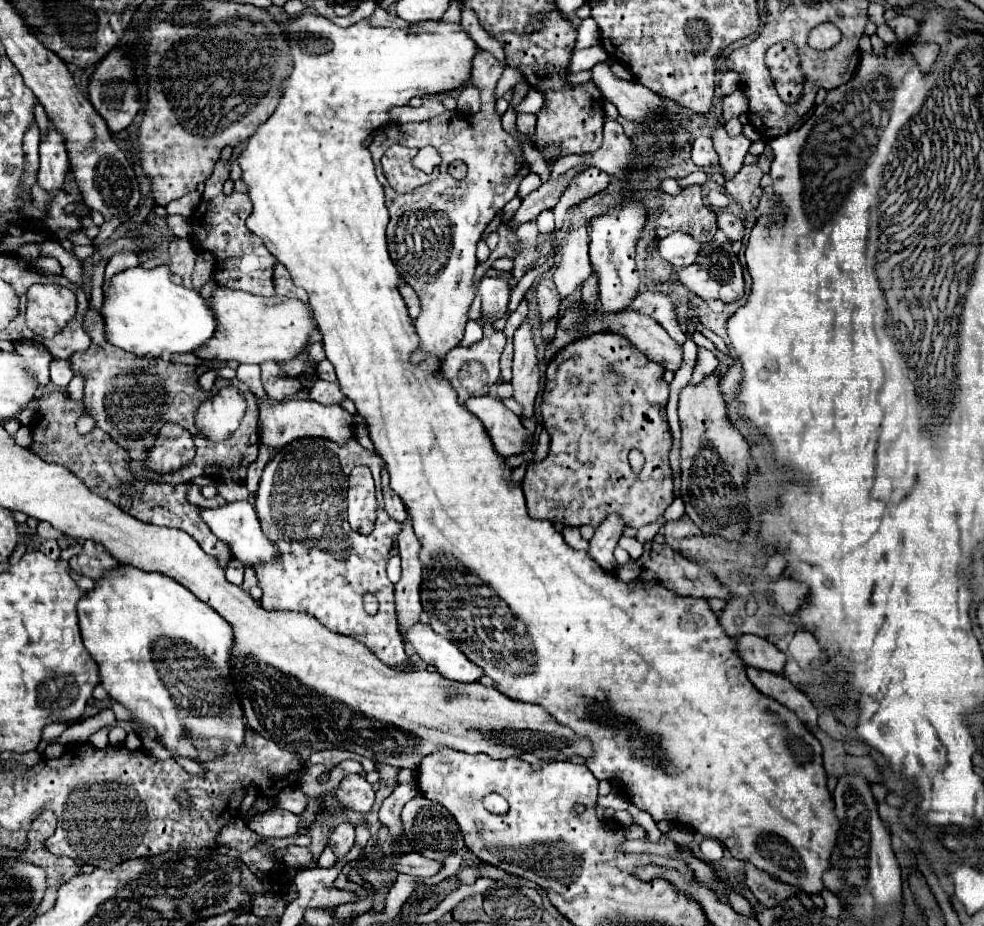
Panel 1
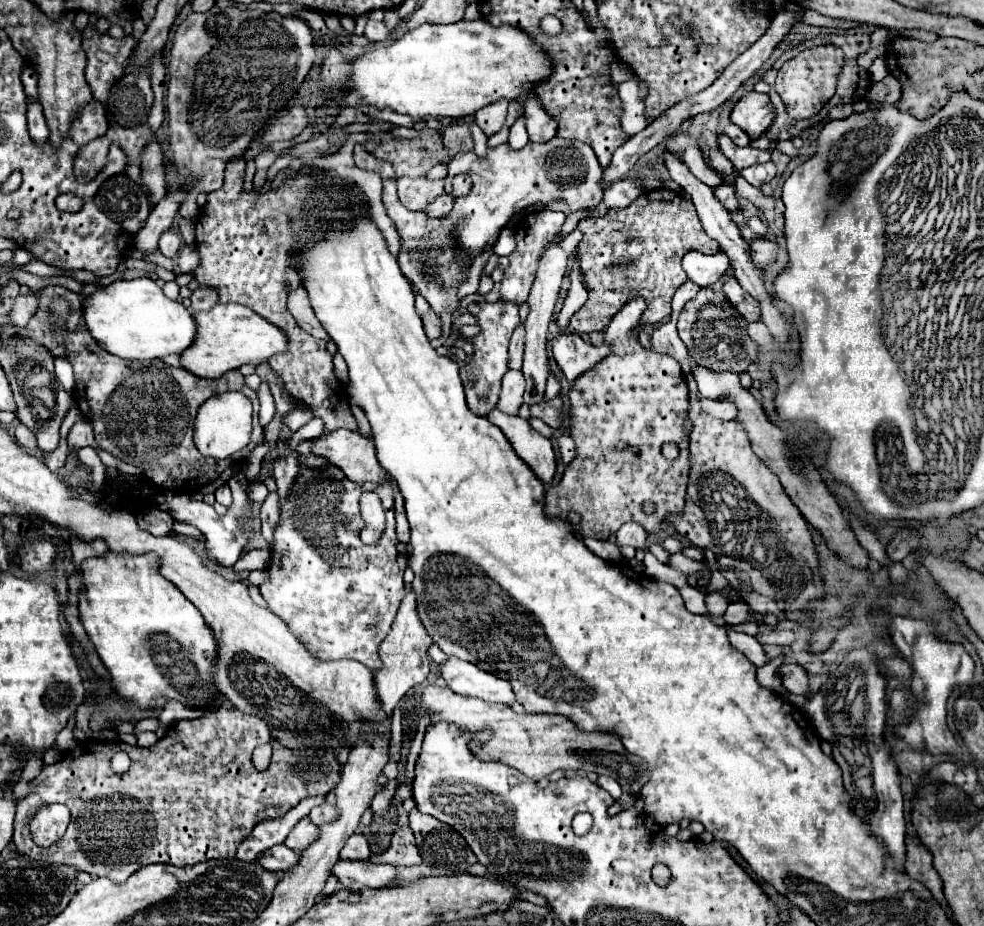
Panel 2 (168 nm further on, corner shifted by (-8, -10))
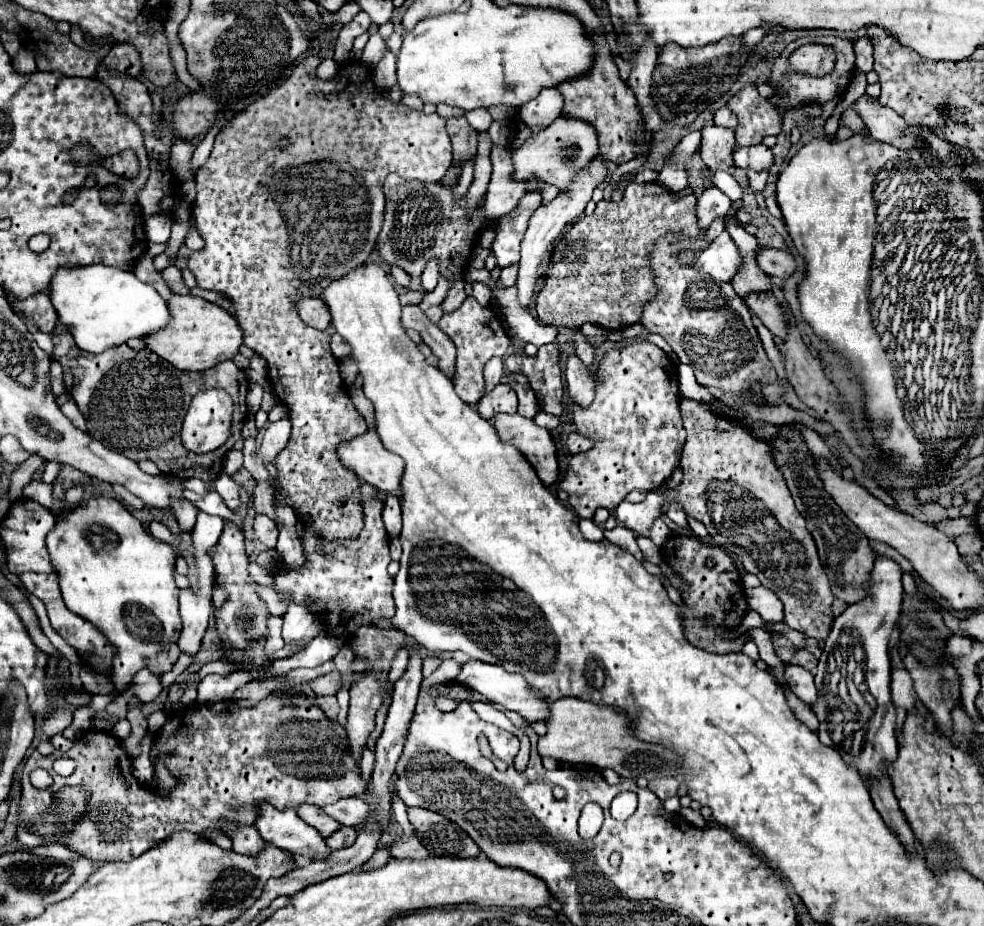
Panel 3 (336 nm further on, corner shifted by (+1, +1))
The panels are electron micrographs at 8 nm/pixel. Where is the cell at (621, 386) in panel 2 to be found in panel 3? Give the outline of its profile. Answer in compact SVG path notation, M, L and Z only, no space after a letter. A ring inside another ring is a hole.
M632 342L628 346L622 346L620 350L610 350L606 354L606 358L600 362L598 366L598 374L600 374L600 382L596 382L596 398L594 402L588 406L588 408L580 408L580 406L574 406L574 424L578 426L578 434L594 440L594 448L588 450L588 452L582 452L582 454L576 454L568 466L568 472L564 476L564 480L560 482L560 490L566 490L570 494L570 508L580 516L580 518L592 518L596 508L608 508L608 510L614 510L628 492L632 490L640 490L640 492L650 492L650 490L656 490L660 488L674 472L674 468L678 466L678 450L684 446L684 438L686 438L686 430L682 426L682 418L680 418L680 406L678 406L678 374L676 374L676 368L674 364L670 362L670 358L654 344L644 344L644 342Z

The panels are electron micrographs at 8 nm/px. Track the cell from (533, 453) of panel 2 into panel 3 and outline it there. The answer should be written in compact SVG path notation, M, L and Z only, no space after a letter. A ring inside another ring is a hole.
M498 414L496 420L492 420L496 434L500 436L502 442L516 446L524 458L532 464L532 468L538 472L538 478L542 480L544 486L550 486L558 478L558 456L556 456L556 444L546 428L540 428L534 420L528 420L520 414Z

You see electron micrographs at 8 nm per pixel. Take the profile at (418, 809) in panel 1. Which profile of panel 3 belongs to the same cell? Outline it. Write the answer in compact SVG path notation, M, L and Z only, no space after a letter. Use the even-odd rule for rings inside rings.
M408 808L408 818L416 826L422 844L432 856L474 858L482 852L460 826L438 812L426 808Z

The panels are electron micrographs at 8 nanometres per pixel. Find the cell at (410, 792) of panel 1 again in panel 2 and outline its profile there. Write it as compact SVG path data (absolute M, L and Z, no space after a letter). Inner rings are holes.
M399 827L391 837L391 847L381 857L373 857L373 861L391 865L419 865L421 857L415 845L413 831L409 827Z

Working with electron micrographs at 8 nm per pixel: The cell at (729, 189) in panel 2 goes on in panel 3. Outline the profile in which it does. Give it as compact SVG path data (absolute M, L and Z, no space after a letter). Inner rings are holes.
M708 188L698 196L698 204L696 204L696 214L698 214L698 226L700 226L700 234L690 238L690 236L680 236L680 234L666 234L660 236L660 240L654 244L652 254L650 254L650 268L654 270L654 282L656 282L656 300L650 300L644 304L642 308L642 324L648 332L656 332L660 334L676 352L678 360L682 364L690 364L696 376L696 382L700 386L712 386L718 388L722 392L736 392L736 396L746 396L754 392L754 386L766 386L766 384L774 384L776 382L776 370L772 368L772 362L768 360L762 342L758 338L758 332L750 320L750 310L744 304L744 300L740 300L740 296L734 292L732 284L724 284L724 282L716 282L716 280L708 280L708 282L694 282L698 280L698 272L694 272L692 262L680 262L678 254L682 250L694 250L694 252L702 252L710 246L710 242L706 240L706 230L708 226L718 218L718 216L726 216L730 210L730 198L726 194L722 194L716 188Z

